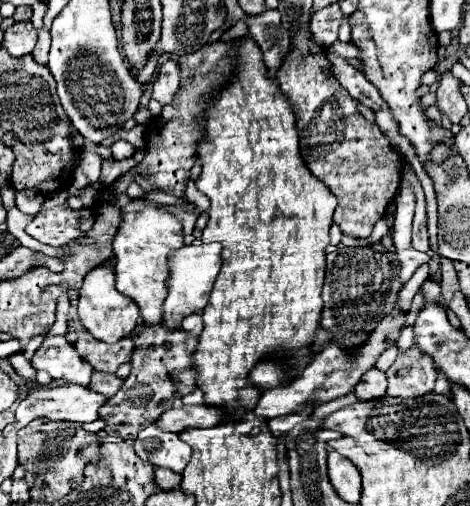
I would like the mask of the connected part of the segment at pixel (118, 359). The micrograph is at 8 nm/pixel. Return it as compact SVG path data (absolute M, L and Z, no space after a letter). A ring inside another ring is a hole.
M122 338L116 344L106 344L106 342L78 342L80 344L80 356L86 360L94 370L98 372L110 372L114 374L120 364L130 362L132 352L134 352L134 342L132 338Z

